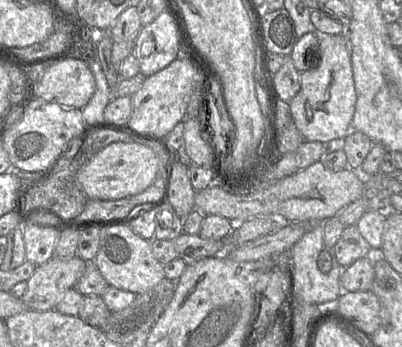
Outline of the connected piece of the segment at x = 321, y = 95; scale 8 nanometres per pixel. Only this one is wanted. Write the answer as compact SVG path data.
M319 34L318 66L300 73L300 88L289 102L292 121L307 141L342 141L351 131L357 101L350 58L344 34Z

